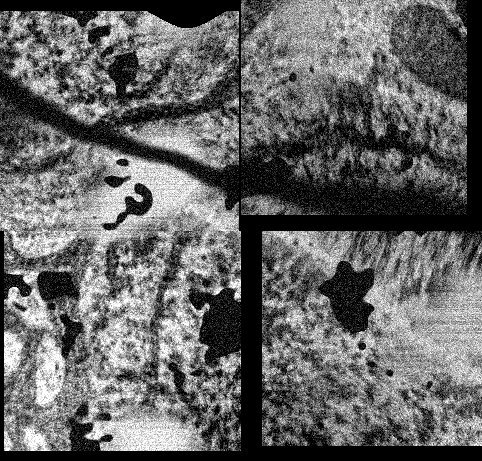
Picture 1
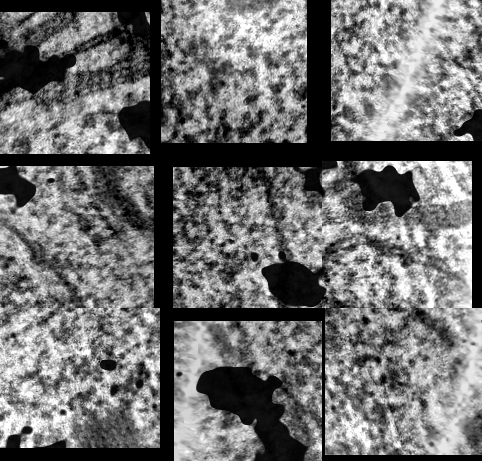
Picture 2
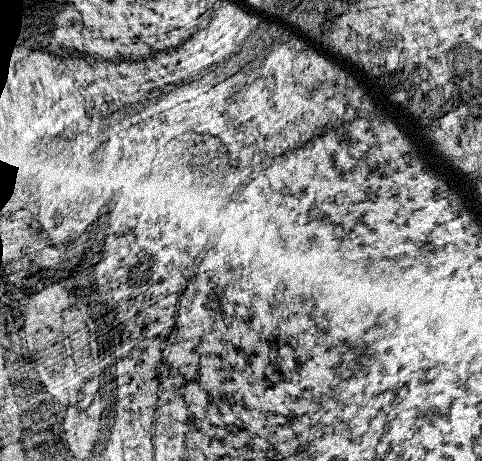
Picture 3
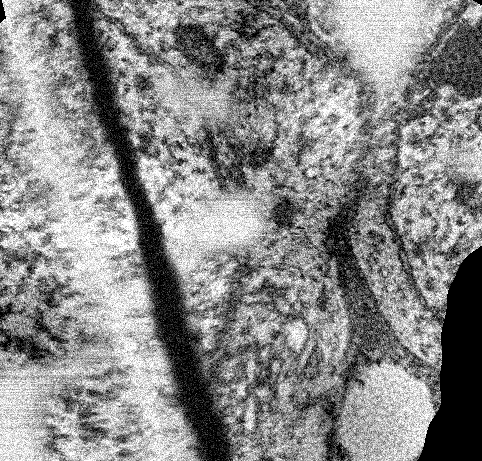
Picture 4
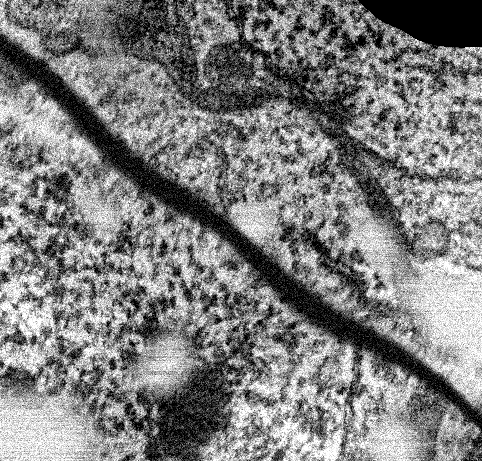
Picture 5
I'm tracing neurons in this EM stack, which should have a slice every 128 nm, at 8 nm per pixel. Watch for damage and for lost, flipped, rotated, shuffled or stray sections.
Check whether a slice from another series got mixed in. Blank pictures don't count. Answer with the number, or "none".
none

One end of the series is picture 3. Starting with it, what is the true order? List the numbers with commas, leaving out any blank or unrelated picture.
3, 4, 1, 2, 5

